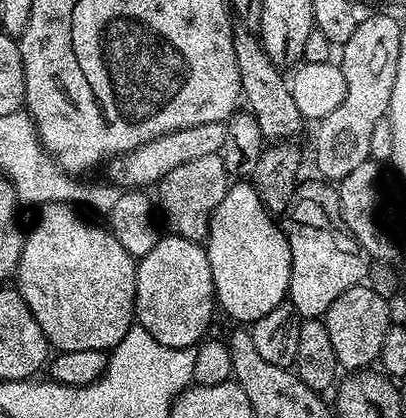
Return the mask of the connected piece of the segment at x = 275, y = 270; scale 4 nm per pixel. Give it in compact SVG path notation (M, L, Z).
M241 179L230 184L229 190L223 195L219 207L213 212L213 217L209 221L209 236L204 250L209 256L215 301L220 308L222 305L237 323L257 321L263 315L267 315L267 311L282 304L289 292L291 251L285 238L284 228L280 224L276 225L272 220L276 221L262 203L256 188L248 180Z

